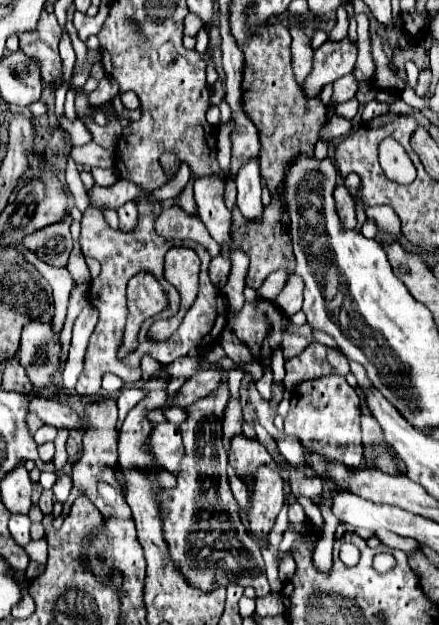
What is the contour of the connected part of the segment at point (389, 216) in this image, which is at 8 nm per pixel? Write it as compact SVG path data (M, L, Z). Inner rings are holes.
M382 205L366 207L366 216L375 220L380 231L384 231L384 233L388 233L388 235L392 235L392 239L394 239L396 243L404 245L404 243L402 243L402 239L400 239L400 219L398 219L398 215L390 209L390 206Z

